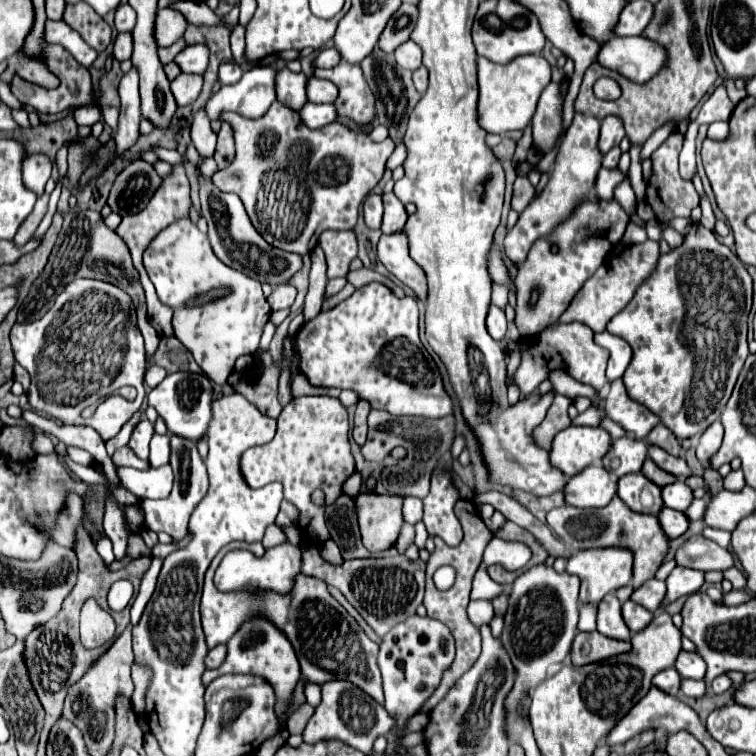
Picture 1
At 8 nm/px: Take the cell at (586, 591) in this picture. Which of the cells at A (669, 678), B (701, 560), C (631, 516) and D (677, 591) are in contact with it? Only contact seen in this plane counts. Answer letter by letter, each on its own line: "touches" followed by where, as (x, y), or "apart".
A: apart
B: apart
C: touches (615, 546)
D: apart

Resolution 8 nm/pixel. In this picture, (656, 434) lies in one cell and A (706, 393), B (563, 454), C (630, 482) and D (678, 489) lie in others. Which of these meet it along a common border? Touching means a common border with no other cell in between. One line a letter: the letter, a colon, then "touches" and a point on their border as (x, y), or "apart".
A: touches (670, 430)
B: apart
C: apart
D: apart

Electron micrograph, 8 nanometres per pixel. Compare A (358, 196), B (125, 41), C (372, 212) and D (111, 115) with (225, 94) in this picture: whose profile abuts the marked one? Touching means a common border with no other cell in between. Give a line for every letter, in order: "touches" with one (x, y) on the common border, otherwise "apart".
A: touches (246, 116)
B: apart
C: apart
D: apart

